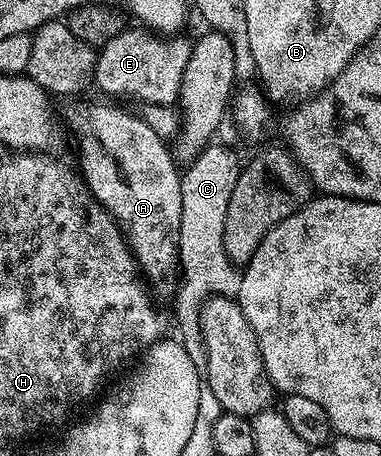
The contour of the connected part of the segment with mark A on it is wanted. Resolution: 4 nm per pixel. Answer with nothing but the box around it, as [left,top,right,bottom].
[64,103,182,280]

